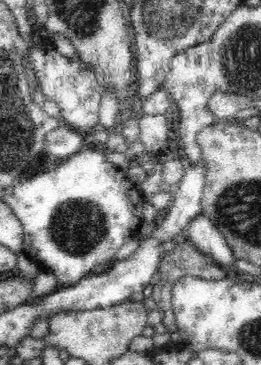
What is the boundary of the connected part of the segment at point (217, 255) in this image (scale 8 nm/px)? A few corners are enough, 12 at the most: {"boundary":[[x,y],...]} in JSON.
{"boundary":[[202,213],[185,239],[227,269],[237,260],[216,224]]}

